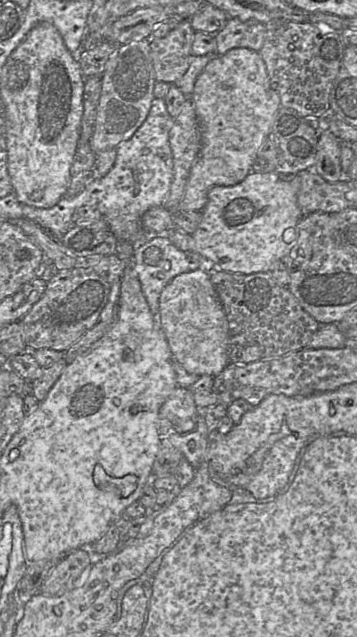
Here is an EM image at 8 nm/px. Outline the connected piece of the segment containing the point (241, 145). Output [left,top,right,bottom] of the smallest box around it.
[177,47,281,211]

